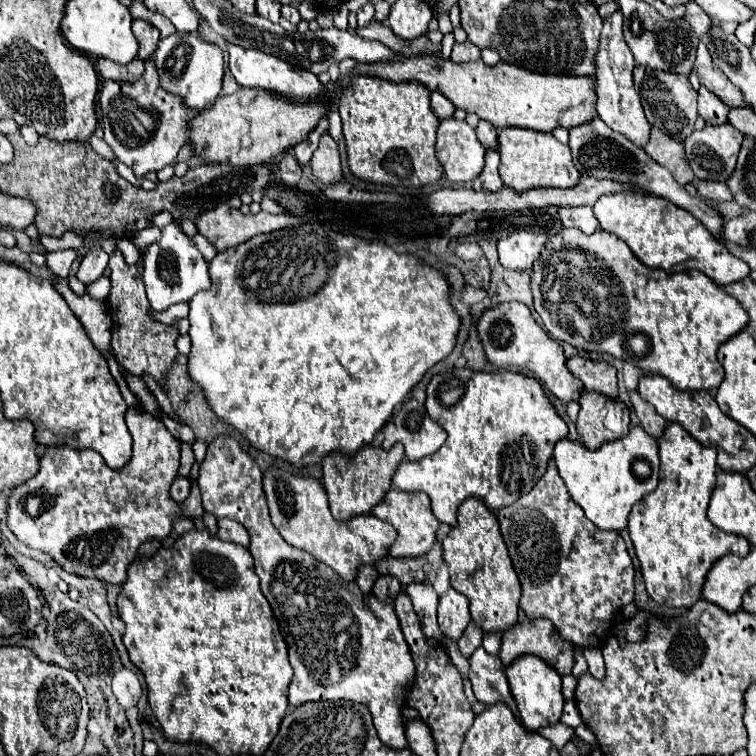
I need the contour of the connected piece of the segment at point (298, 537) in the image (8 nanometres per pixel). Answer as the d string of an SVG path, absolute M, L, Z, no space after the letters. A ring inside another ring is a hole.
M272 465L264 473L264 493L268 499L270 519L282 539L326 563L336 575L342 577L344 583L358 579L360 565L376 565L386 559L388 547L396 541L396 529L388 521L380 521L374 515L360 515L348 523L336 521L330 515L326 491L316 479L298 477Z

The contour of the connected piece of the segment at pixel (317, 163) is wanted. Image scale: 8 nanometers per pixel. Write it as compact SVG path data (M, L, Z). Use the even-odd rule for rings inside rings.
M324 135L320 139L320 145L314 151L310 167L312 167L312 175L320 183L336 185L336 183L344 181L344 173L342 173L342 165L340 165L340 151L330 135Z

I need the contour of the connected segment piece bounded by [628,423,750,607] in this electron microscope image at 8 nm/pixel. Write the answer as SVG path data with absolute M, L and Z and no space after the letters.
M670 423L664 429L664 435L658 439L658 451L660 451L660 469L662 469L660 483L654 493L646 495L640 503L636 503L636 507L632 507L628 531L636 549L636 557L642 567L648 595L658 605L692 607L702 595L702 587L712 565L726 553L745 557L750 551L750 545L738 535L720 531L706 517L708 501L712 497L714 483L716 483L716 449L704 447L702 443L692 439L692 435L688 435L688 431L684 431L680 425Z

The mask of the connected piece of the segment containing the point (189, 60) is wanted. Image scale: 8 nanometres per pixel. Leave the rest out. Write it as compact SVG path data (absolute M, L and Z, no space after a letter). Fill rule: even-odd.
M174 33L166 39L160 39L154 53L154 63L160 75L160 87L172 95L180 95L188 109L202 111L220 95L224 77L222 51L216 45L200 41L198 33Z

